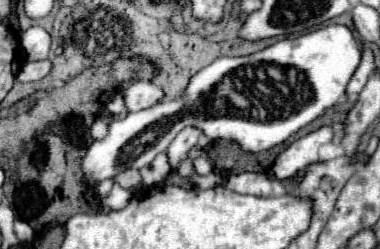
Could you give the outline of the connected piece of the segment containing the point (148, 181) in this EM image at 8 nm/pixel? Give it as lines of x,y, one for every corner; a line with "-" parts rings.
165,153
157,155
153,159
153,163
149,163
145,169
141,169
141,177
143,177
143,183
145,187
153,187
155,183
163,183
165,177
169,173
169,163
165,161

